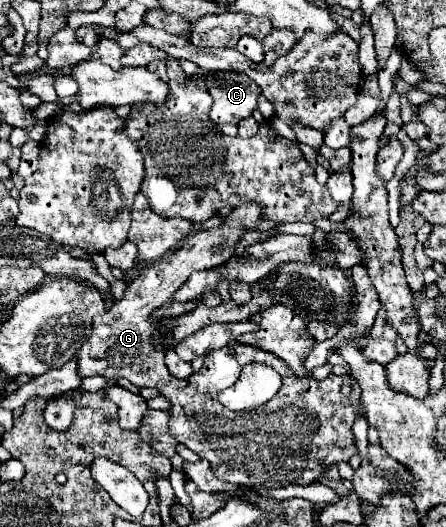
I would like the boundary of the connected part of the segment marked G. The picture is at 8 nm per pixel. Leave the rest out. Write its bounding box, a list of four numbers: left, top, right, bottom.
[77,204,357,488]

